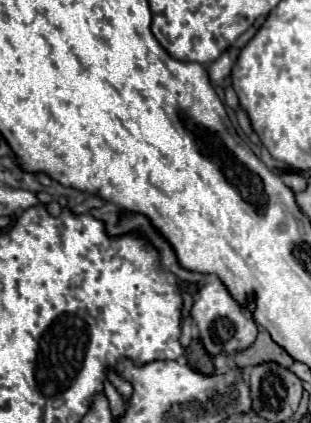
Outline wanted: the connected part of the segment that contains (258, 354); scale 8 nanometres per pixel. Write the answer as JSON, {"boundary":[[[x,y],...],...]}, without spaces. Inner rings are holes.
{"boundary":[[[261,328],[257,340],[245,350],[235,356],[235,366],[245,368],[245,366],[259,366],[261,362],[277,362],[279,366],[289,368],[293,364],[291,356],[285,354],[283,348],[279,348],[271,336]]]}

